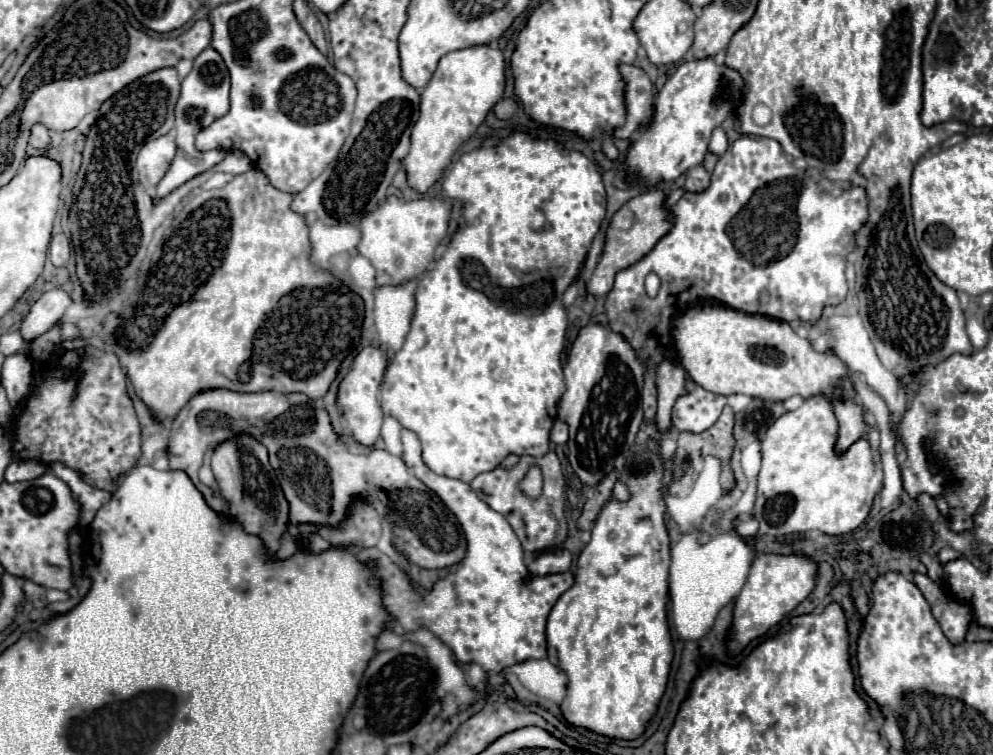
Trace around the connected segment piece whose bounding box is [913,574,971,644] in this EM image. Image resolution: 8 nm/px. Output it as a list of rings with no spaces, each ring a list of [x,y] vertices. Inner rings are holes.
[[[913,574],[913,582],[919,586],[925,600],[929,602],[931,612],[937,618],[937,622],[941,624],[945,636],[953,644],[963,642],[967,626],[971,624],[971,608],[967,604],[955,602],[951,596],[945,594],[941,584],[933,582],[931,578],[923,574]]]

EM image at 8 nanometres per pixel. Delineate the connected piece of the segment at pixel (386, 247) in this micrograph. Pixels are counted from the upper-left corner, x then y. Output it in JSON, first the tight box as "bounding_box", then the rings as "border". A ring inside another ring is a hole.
{"bounding_box":[357,196,451,286],"border":[[[395,196],[387,198],[375,212],[369,212],[361,224],[361,242],[357,254],[365,256],[377,270],[377,286],[397,286],[397,282],[409,282],[409,278],[419,278],[429,262],[439,242],[447,234],[447,222],[451,214],[451,204],[443,200],[415,200],[403,202]]]}

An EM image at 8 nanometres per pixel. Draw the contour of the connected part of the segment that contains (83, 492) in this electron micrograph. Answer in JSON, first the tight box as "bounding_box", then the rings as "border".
{"bounding_box":[49,464,113,524],"border":[[[49,464],[49,468],[53,470],[53,474],[57,478],[61,478],[63,482],[67,482],[67,486],[71,488],[73,492],[73,498],[81,504],[83,512],[81,512],[81,524],[91,524],[97,510],[109,502],[109,498],[113,498],[111,492],[105,492],[105,490],[99,490],[99,488],[93,488],[89,486],[87,482],[81,480],[81,476],[75,472],[75,470],[69,470],[65,464]]]}

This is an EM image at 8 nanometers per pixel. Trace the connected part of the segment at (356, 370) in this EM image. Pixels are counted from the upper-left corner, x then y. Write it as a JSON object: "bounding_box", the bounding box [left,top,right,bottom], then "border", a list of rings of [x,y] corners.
{"bounding_box":[337,346,387,446],"border":[[[365,346],[351,362],[347,376],[341,380],[337,390],[337,408],[343,410],[343,418],[347,420],[347,428],[355,442],[363,446],[373,446],[379,438],[383,414],[379,408],[379,386],[387,368],[387,352],[379,346]]]}

